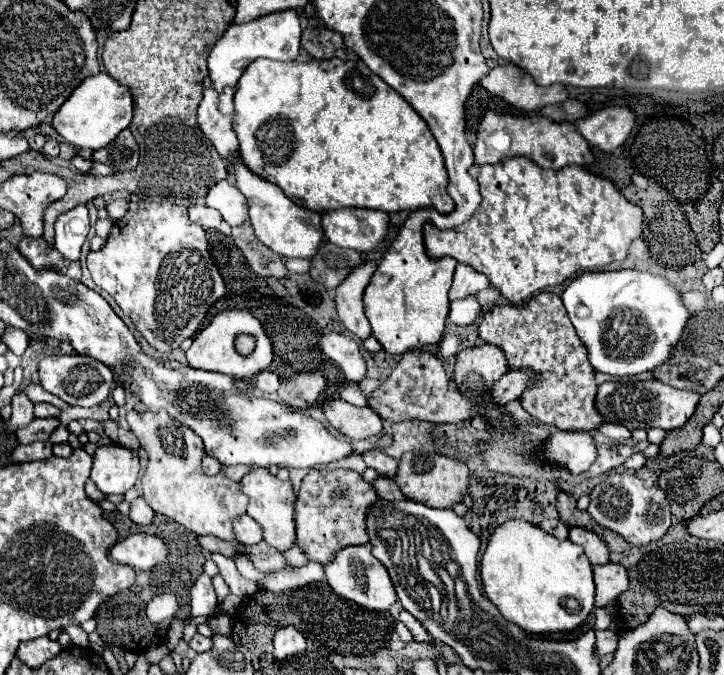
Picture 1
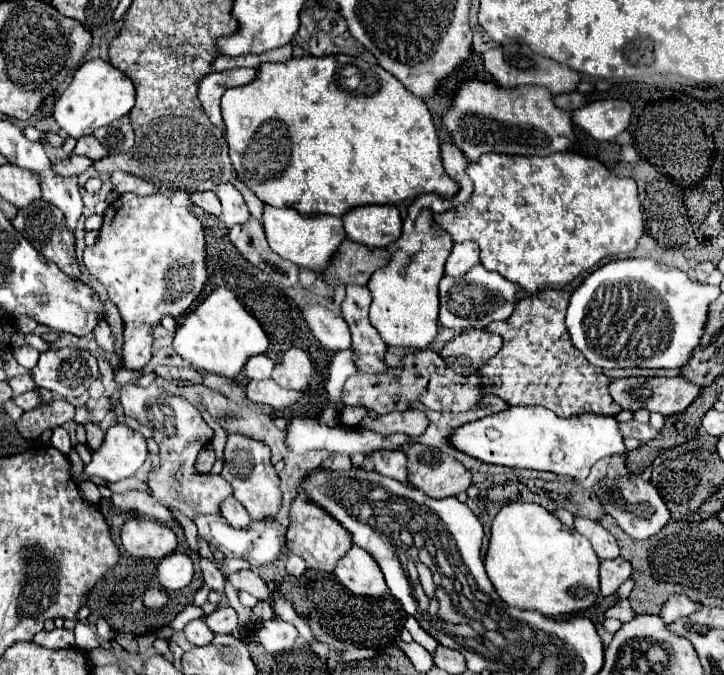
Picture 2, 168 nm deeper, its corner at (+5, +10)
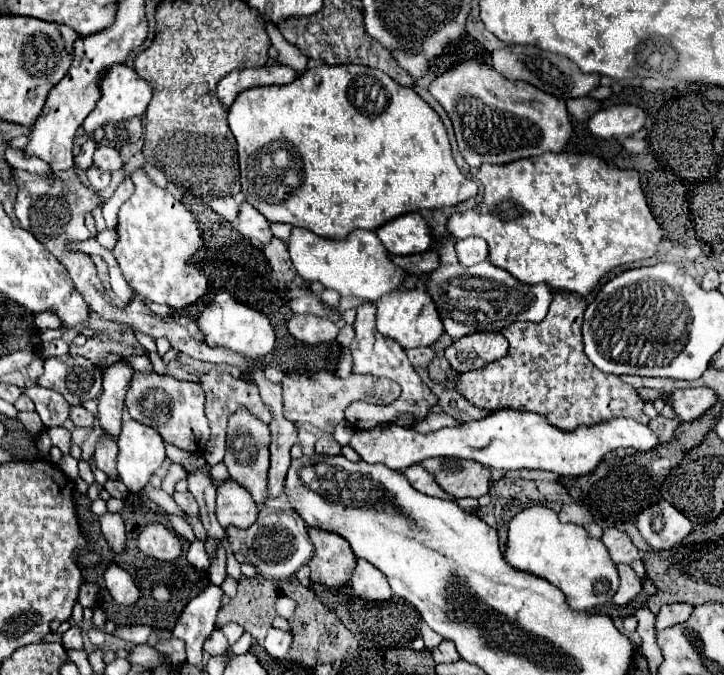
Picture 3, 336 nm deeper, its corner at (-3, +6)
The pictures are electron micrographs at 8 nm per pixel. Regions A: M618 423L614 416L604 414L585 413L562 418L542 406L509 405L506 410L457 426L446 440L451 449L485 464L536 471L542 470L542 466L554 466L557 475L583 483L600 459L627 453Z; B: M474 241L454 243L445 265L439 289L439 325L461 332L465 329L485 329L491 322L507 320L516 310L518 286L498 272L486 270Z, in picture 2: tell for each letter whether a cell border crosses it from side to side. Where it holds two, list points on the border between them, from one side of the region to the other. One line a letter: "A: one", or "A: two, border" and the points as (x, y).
A: one
B: two, border (479, 263), (472, 265), (459, 277), (445, 274)

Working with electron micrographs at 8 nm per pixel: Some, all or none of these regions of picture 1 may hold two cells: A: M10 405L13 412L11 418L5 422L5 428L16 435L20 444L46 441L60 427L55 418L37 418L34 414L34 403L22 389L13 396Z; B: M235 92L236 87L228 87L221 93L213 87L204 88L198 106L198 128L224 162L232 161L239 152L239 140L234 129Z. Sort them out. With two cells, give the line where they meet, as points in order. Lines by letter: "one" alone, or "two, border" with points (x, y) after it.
A: two, border (36, 417), (29, 423), (21, 426), (15, 433)
B: one

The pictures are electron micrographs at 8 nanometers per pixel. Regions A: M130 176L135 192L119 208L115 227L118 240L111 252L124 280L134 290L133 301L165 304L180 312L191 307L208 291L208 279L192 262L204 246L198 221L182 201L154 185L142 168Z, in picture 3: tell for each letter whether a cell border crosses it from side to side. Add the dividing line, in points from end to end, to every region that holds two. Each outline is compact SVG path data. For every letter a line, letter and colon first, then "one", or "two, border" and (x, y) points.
A: one

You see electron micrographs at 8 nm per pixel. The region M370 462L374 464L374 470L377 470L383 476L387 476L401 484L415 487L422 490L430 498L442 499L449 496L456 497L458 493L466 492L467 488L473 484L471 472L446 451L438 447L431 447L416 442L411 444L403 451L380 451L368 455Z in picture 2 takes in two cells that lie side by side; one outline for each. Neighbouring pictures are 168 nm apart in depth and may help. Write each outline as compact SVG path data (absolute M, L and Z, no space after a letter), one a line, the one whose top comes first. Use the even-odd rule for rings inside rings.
M416 442L406 448L405 454L407 457L407 475L411 487L417 490L422 490L430 498L442 499L449 496L456 497L458 493L466 492L467 488L473 484L471 472L446 451L440 450L438 447L431 447L422 443Z
M405 450L373 452L368 455L368 459L374 464L374 470L377 470L383 476L411 486L407 475L408 465Z

